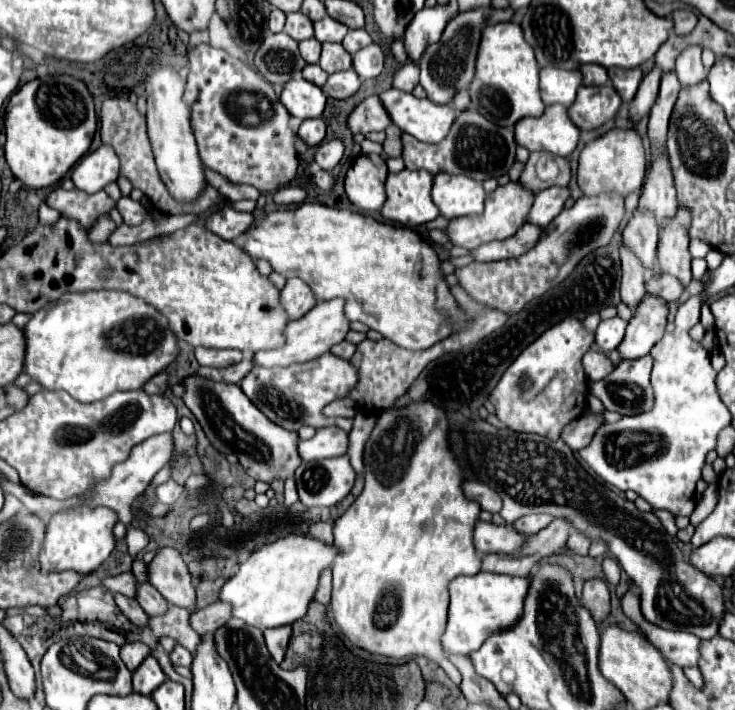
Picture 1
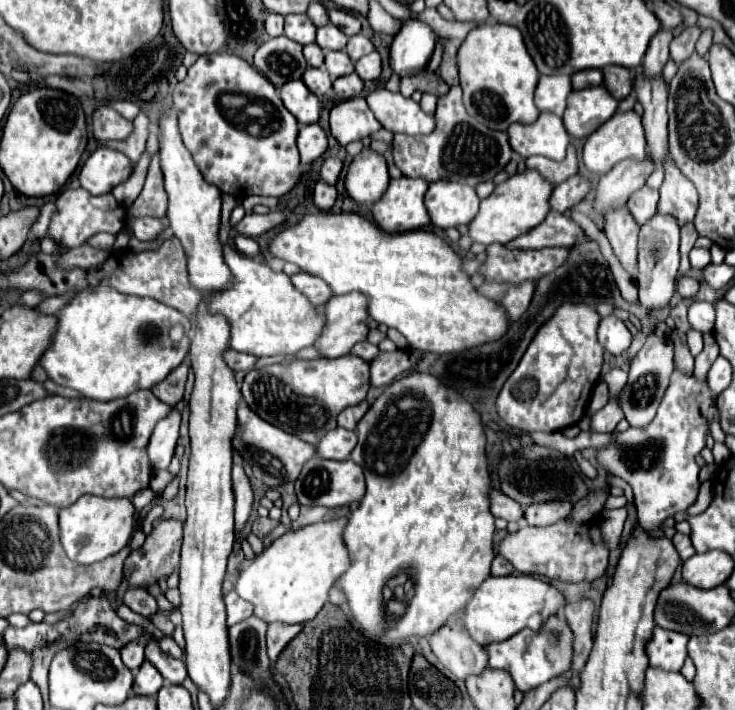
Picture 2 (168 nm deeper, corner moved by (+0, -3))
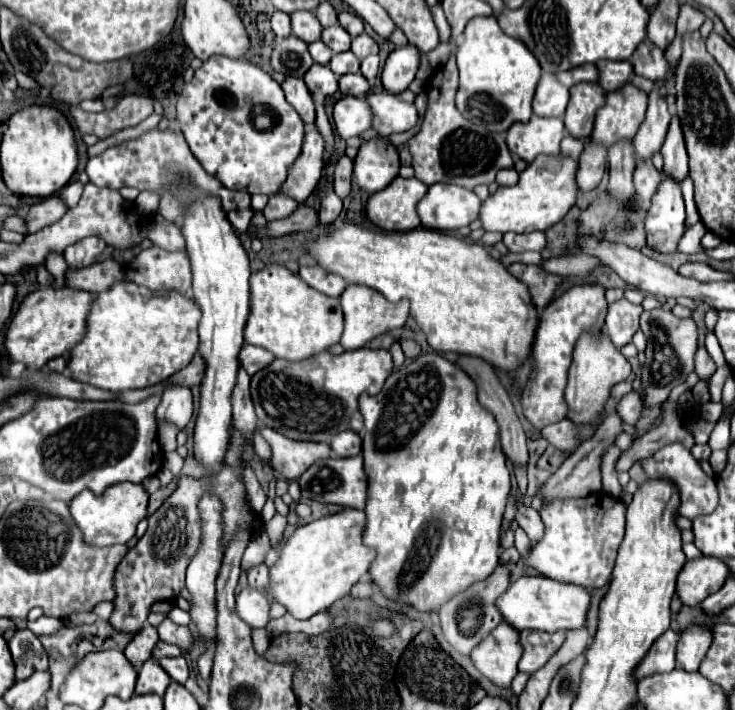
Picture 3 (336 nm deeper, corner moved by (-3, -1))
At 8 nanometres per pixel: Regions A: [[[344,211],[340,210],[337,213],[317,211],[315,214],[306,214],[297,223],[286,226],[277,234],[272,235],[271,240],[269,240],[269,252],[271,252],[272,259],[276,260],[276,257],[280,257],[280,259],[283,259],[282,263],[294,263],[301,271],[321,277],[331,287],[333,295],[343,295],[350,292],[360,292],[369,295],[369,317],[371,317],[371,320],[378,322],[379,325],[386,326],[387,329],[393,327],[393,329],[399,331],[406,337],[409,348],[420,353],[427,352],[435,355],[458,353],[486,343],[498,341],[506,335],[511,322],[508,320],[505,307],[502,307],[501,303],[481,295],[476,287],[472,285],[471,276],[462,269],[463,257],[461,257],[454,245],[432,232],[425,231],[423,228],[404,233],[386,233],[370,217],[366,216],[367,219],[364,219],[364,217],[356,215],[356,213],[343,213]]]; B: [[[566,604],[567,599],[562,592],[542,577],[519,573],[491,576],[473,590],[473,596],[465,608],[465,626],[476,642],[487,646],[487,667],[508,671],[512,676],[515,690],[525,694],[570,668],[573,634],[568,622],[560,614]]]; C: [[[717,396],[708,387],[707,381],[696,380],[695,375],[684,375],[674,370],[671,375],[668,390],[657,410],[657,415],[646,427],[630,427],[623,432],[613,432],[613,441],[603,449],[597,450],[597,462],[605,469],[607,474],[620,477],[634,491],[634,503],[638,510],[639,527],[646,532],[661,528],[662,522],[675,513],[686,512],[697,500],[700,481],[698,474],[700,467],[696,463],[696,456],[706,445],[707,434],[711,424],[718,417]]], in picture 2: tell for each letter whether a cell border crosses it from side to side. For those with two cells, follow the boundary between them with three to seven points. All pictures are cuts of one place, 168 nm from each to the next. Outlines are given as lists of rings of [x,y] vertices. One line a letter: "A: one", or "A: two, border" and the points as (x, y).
A: one
B: two, border (559, 614), (554, 614), (538, 631), (525, 627), (508, 638), (492, 641), (487, 646)
C: one

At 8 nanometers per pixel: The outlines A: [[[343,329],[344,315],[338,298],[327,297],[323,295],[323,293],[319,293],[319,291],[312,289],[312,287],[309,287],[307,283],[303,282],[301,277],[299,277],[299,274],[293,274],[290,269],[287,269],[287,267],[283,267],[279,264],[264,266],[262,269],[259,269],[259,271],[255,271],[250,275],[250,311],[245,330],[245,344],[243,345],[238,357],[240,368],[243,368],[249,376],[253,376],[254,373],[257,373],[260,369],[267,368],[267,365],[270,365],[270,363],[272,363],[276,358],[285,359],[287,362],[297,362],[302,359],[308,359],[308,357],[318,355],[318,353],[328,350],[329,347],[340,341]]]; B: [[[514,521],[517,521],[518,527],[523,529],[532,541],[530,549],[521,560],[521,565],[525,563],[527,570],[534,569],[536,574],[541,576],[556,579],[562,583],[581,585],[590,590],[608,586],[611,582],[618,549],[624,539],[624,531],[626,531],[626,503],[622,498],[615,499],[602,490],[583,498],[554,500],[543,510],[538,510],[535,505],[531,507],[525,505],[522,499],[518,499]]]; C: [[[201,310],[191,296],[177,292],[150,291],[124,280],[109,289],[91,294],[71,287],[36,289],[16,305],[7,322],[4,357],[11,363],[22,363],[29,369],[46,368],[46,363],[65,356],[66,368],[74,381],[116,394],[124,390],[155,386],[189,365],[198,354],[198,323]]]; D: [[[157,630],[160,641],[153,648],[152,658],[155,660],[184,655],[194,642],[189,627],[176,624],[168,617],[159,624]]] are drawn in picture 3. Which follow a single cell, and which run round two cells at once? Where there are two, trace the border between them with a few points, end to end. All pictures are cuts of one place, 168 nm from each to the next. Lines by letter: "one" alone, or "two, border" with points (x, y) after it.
A: two, border (245, 343), (262, 346), (276, 357)
B: two, border (540, 510), (539, 516), (543, 525), (543, 532), (532, 542)
C: two, border (94, 294), (87, 311), (82, 337), (65, 355)
D: two, border (160, 640), (176, 644), (184, 652)

